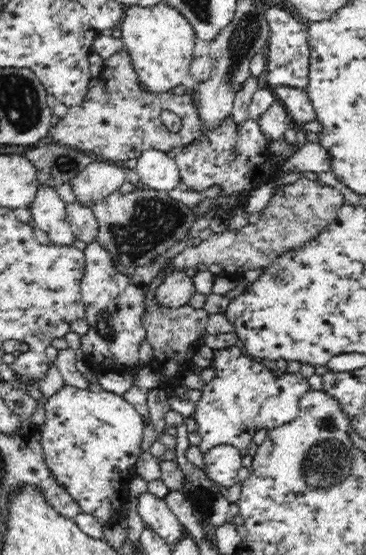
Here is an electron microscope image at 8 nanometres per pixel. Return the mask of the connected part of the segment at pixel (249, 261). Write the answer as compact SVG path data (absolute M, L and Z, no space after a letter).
M301 177L293 184L279 186L261 211L261 218L254 224L249 223L240 230L226 227L220 233L199 246L188 247L172 258L172 266L191 268L197 264L207 266L216 264L223 275L242 276L246 270L268 269L281 255L307 246L315 240L338 217L339 209L345 204L341 191L323 182Z

